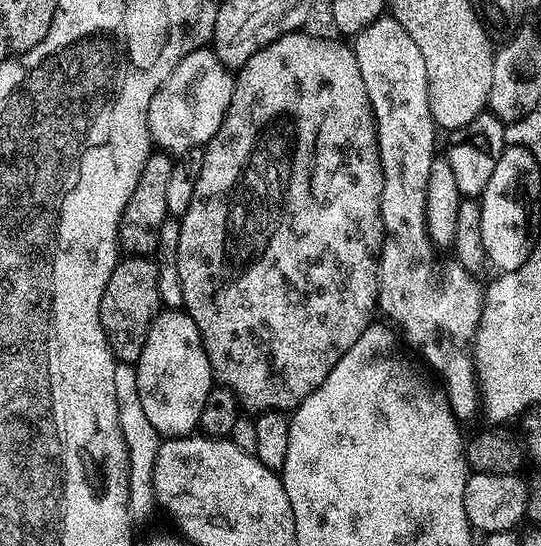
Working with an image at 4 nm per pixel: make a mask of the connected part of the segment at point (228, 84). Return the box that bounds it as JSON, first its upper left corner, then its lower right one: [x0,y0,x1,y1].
[148,48,235,156]

